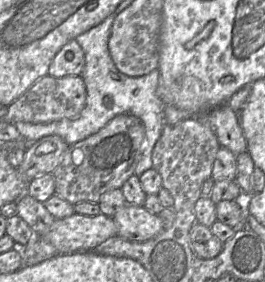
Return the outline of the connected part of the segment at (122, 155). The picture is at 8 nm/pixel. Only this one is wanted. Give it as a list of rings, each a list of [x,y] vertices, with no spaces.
[[[129,114],[116,116],[95,134],[69,146],[52,173],[55,195],[72,205],[80,202],[98,204],[102,194],[121,189],[126,180],[134,175],[143,152],[144,140],[144,125],[139,118]]]

